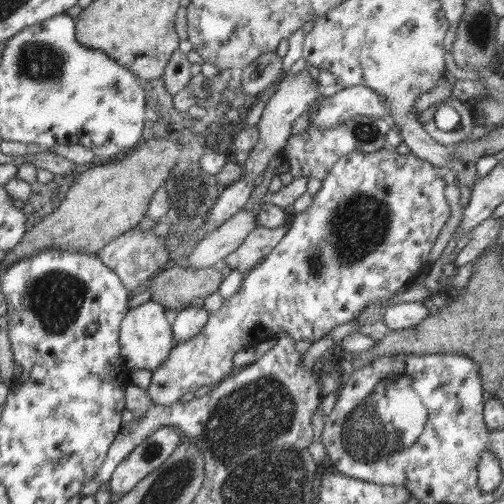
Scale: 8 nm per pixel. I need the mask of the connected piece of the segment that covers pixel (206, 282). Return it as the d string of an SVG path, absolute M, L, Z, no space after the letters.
M184 266L164 269L150 277L151 300L166 310L180 308L194 298L218 292L222 281L220 266L196 270Z

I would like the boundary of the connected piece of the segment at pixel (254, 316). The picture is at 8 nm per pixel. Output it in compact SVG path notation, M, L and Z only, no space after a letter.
M381 149L374 153L355 151L341 156L336 161L336 164L332 165L326 178L321 180L321 188L313 195L314 202L312 202L312 206L306 212L302 212L302 214L291 214L288 232L282 237L282 240L277 246L272 249L271 254L264 257L260 263L254 266L252 271L249 271L245 275L240 290L226 299L216 312L209 313L204 328L186 342L179 342L170 352L168 358L152 371L152 377L147 391L153 404L170 406L171 404L180 402L186 392L194 392L200 386L213 387L233 371L232 358L234 358L234 355L249 347L256 348L258 341L269 340L272 336L277 336L280 332L285 332L290 338L296 341L317 341L322 337L326 337L334 326L336 327L339 324L346 324L352 321L367 306L394 297L396 292L411 284L420 272L431 267L431 264L428 262L428 254L430 254L430 250L432 250L432 246L434 246L434 242L436 242L442 226L446 224L446 221L451 216L451 210L444 197L444 186L446 184L443 179L444 173L445 171L434 166L431 162L412 153L400 155L396 151Z

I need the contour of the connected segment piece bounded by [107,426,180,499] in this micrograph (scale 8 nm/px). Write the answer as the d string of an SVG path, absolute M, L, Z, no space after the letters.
M174 426L155 430L115 468L107 485L114 498L130 492L145 476L165 462L176 450L180 432Z

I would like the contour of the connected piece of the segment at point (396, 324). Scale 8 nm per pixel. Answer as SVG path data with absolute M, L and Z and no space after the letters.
M402 302L386 308L382 321L390 330L406 330L416 326L429 314L428 302Z

